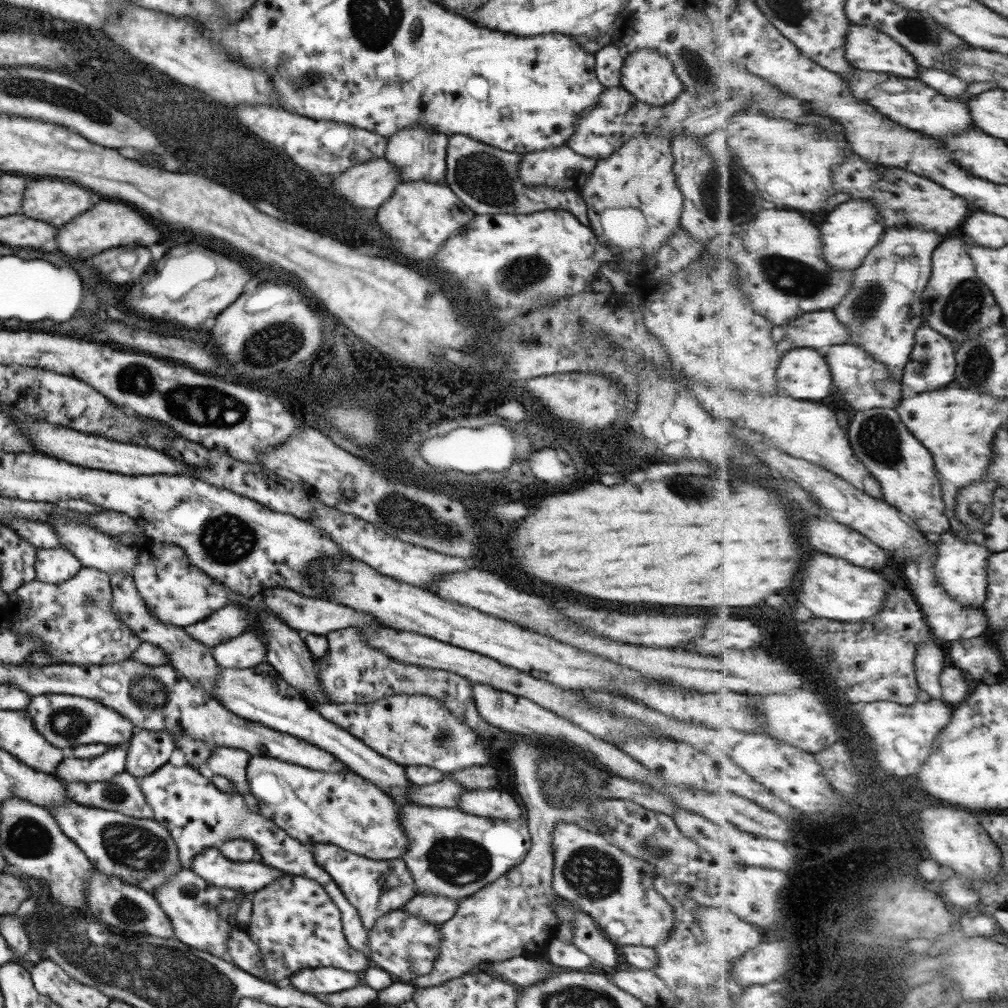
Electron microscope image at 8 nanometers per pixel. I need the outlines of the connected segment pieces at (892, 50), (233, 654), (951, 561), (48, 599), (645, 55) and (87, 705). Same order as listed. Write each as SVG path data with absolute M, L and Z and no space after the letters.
M851 20L849 23L851 30L850 37L846 41L846 57L851 58L851 63L855 64L855 68L871 70L871 72L885 72L898 77L903 76L903 78L921 78L921 66L906 47L879 30L873 30L869 26L861 28L862 25Z
M247 630L237 636L212 647L213 660L225 668L252 668L265 662L266 644L262 636Z
M948 530L938 540L939 556L934 573L938 578L938 584L944 588L947 594L962 602L965 606L982 608L986 604L989 586L989 548L979 546L966 538L963 538L958 531Z
M81 567L75 576L60 582L49 584L33 579L22 584L13 593L8 593L9 605L18 603L28 607L25 616L14 617L18 632L27 632L35 636L46 646L46 654L63 665L99 665L119 662L130 657L139 646L140 640L116 617L111 606L111 583L108 574L91 567Z
M637 48L633 52L629 52L624 58L619 72L619 86L634 95L636 99L651 106L663 106L673 102L683 89L678 76L674 73L672 63L651 48Z
M71 694L32 696L26 706L35 731L53 747L63 751L82 745L120 746L128 743L136 730L127 719L91 698Z

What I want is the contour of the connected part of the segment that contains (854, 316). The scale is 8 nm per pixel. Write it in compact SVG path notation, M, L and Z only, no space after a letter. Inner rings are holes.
M907 224L903 228L889 228L883 242L870 253L863 265L855 270L853 286L850 288L851 294L846 296L841 305L833 309L837 318L848 328L851 335L850 343L870 351L875 359L886 364L887 371L891 371L891 379L895 381L903 380L911 353L914 352L917 329L925 323L922 314L926 306L923 301L923 291L929 284L934 269L934 253L941 240L943 240L941 234L925 231L919 226Z

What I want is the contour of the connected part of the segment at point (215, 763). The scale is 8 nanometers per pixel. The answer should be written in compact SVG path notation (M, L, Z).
M217 747L209 755L206 765L213 775L226 777L231 783L235 783L233 787L237 789L237 794L241 796L249 793L249 785L245 778L246 764L249 758L250 755L247 752L233 748Z

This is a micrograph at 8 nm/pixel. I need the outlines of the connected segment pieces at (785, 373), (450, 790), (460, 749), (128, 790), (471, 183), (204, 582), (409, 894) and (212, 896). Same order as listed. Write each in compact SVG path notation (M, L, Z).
M797 347L785 353L778 380L783 395L799 400L821 400L836 390L834 372L821 349Z
M443 776L443 780L424 786L417 786L411 783L409 794L410 802L414 802L419 806L439 806L439 808L453 808L459 798L459 794L463 792L461 785L455 784L453 780L447 780L447 776Z
M393 694L370 704L325 702L315 706L315 710L323 719L339 726L395 764L428 766L439 772L457 772L470 766L495 764L490 750L475 737L475 732L455 719L455 715L447 713L442 704L429 694Z
M55 772L50 775L63 786L65 796L81 806L112 810L131 818L151 819L153 816L139 790L138 779L128 773L117 774L109 781L91 783L59 779Z
M464 134L448 135L445 155L444 181L451 192L474 214L529 214L537 210L561 209L575 215L575 218L588 226L586 204L582 196L571 190L551 190L523 186L518 176L519 153L491 148L482 142L471 140Z
M151 540L149 547L139 547L132 577L146 608L165 624L194 625L227 604L227 588L189 563L183 549L174 544Z
M331 844L313 846L315 862L331 877L343 896L358 912L362 927L369 930L374 922L389 910L402 907L416 895L413 879L400 859L378 860L339 849Z
M183 867L153 892L160 909L169 917L173 938L191 948L226 959L227 962L231 961L228 955L228 934L231 929L239 927L234 912L245 895L239 889L213 886L189 868Z

